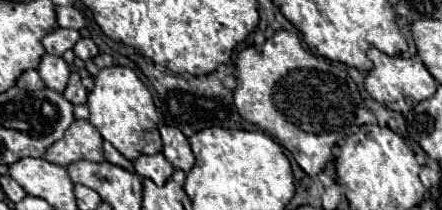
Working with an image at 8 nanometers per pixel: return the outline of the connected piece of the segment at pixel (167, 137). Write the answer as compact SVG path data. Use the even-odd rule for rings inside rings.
M160 124L158 130L163 144L164 157L176 169L182 169L184 173L188 173L194 165L194 153L190 149L190 143L184 137L184 133L180 129L166 124Z

